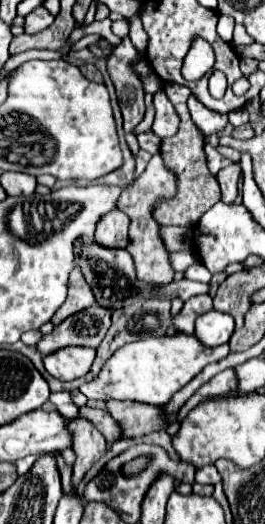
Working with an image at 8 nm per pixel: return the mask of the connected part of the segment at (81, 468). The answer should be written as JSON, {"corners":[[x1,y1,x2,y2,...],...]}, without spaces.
{"corners":[[89,419,69,421,69,431,73,433,73,451,77,453,77,461,73,465,73,485,77,485,85,471,105,453,105,437,101,437]]}

